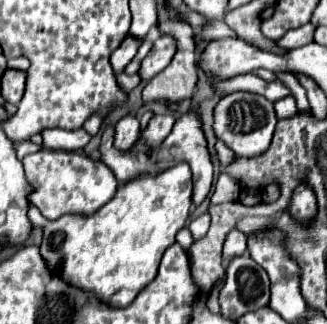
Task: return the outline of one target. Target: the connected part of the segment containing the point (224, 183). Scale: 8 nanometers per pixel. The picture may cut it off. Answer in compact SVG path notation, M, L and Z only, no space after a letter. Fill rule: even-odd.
M221 173L210 200L215 201L215 204L234 201L239 198L239 193L240 187L235 179L225 173Z

